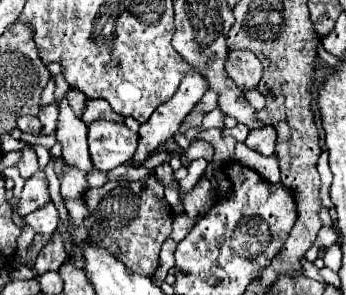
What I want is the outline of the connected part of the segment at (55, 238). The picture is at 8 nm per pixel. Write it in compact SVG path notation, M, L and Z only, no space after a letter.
M59 230L51 234L51 240L39 250L35 258L35 270L37 272L47 272L47 270L57 270L65 262L65 244L63 236Z

